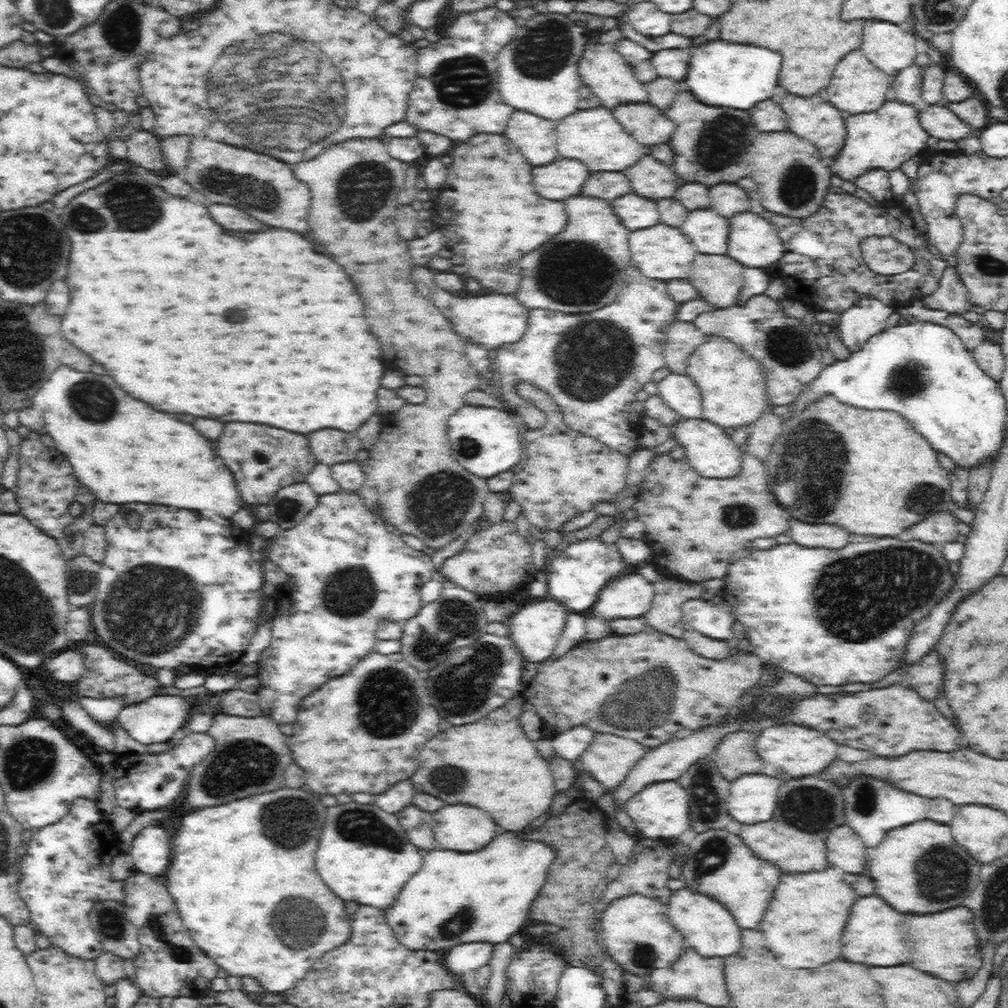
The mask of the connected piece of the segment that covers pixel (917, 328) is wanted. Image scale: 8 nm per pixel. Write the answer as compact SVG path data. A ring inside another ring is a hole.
M934 320L898 324L874 335L863 347L847 359L826 365L814 380L796 394L790 403L790 414L785 416L785 420L806 412L823 396L832 395L850 406L900 412L926 440L930 440L938 452L951 457L957 466L969 468L982 456L996 455L996 450L1002 444L1002 428L1006 422L1004 395L998 383L979 367L962 339L948 325L938 324Z

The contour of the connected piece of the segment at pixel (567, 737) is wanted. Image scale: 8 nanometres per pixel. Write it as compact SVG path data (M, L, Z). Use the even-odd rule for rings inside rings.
M586 727L571 728L552 741L554 755L574 764L574 762L581 760L594 738L595 734L586 730Z

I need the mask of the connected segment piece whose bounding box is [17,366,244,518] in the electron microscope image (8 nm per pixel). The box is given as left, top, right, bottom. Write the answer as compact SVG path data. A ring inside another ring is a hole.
M61 366L36 390L30 405L17 406L17 410L20 424L52 436L55 450L71 466L74 479L106 504L164 504L186 510L212 510L224 518L244 508L234 476L216 456L210 440L200 436L190 424L132 400L110 376L74 372L68 366Z

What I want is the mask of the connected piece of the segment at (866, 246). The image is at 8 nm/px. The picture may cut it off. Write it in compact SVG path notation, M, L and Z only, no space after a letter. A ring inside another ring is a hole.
M891 235L864 238L860 242L860 256L866 266L880 276L906 273L917 261L912 249Z

